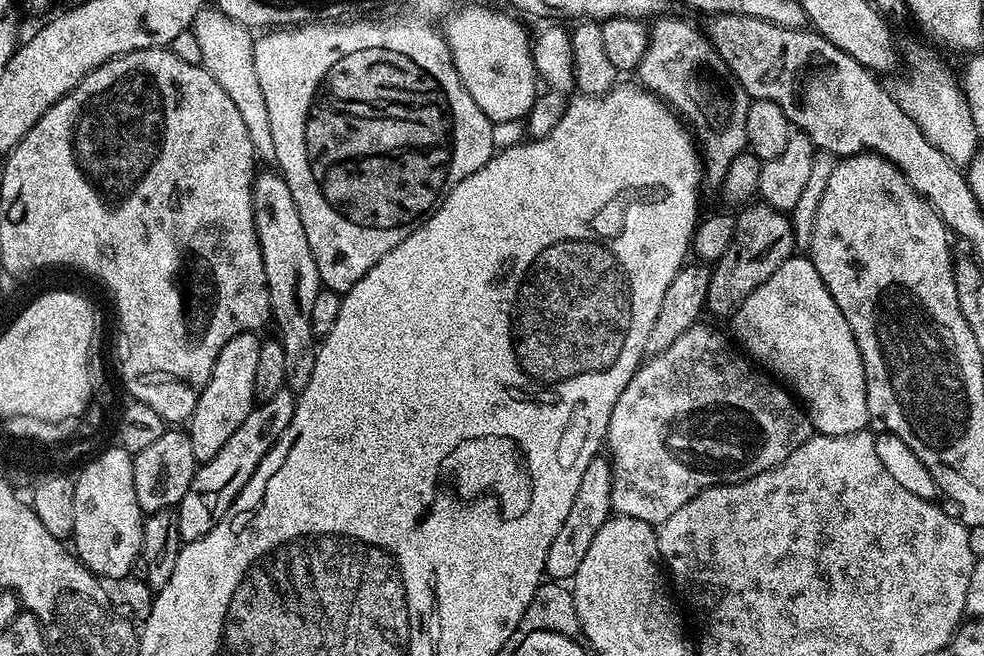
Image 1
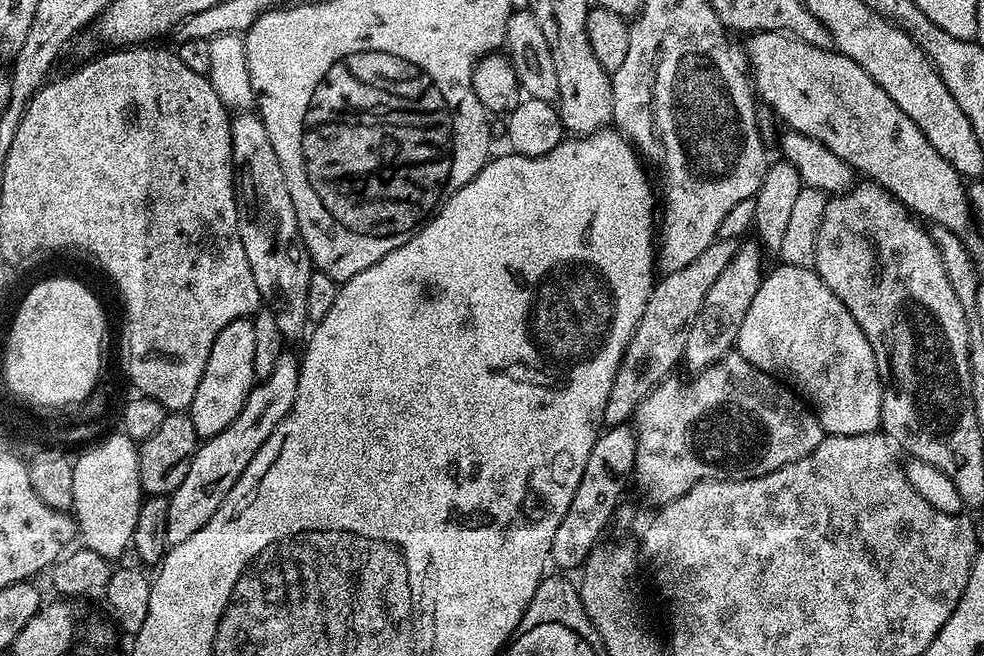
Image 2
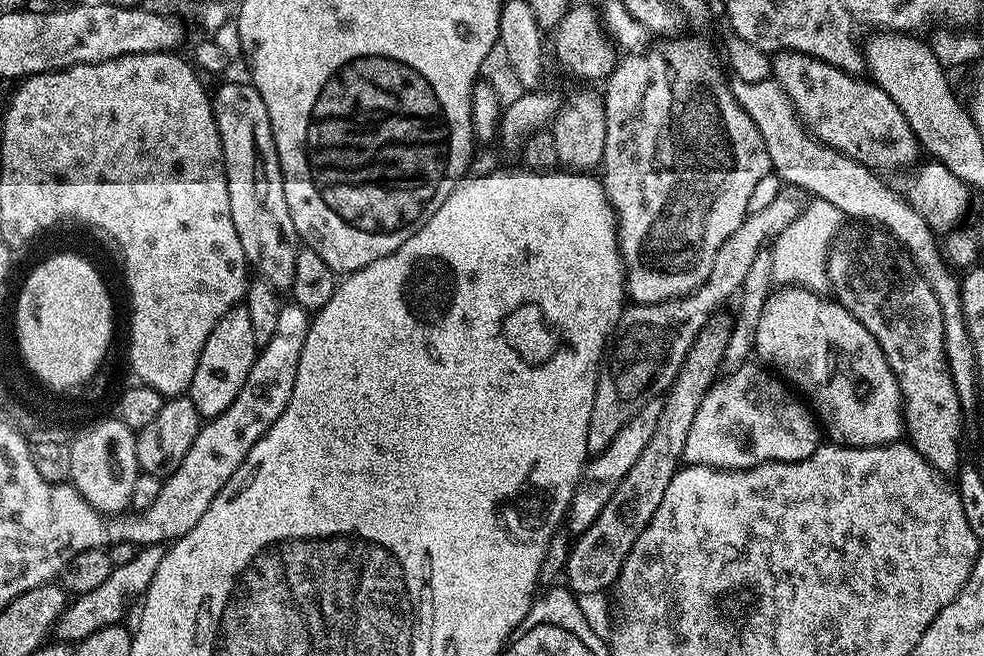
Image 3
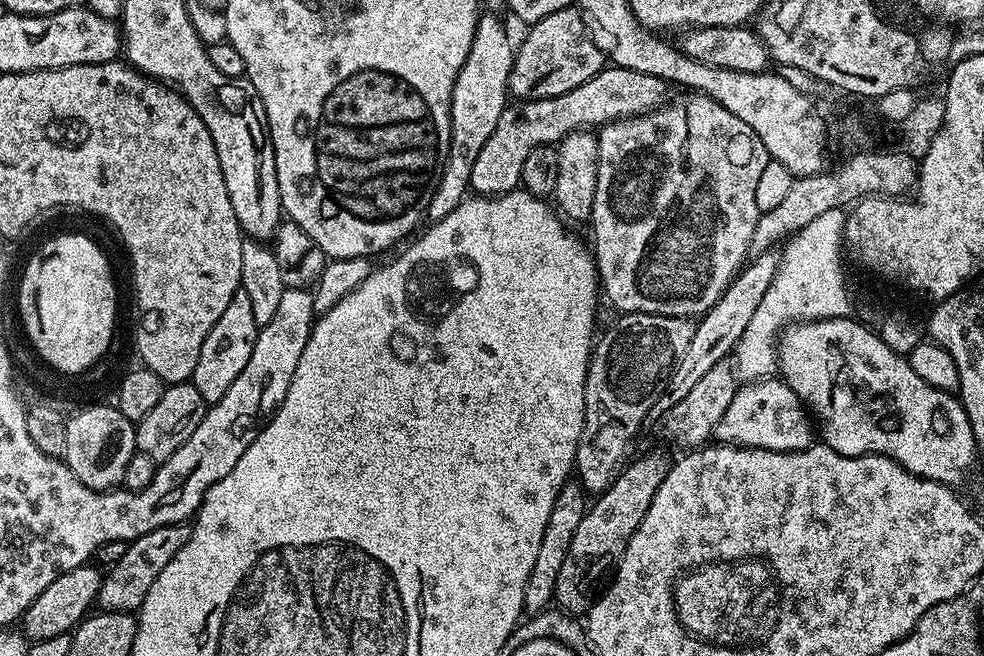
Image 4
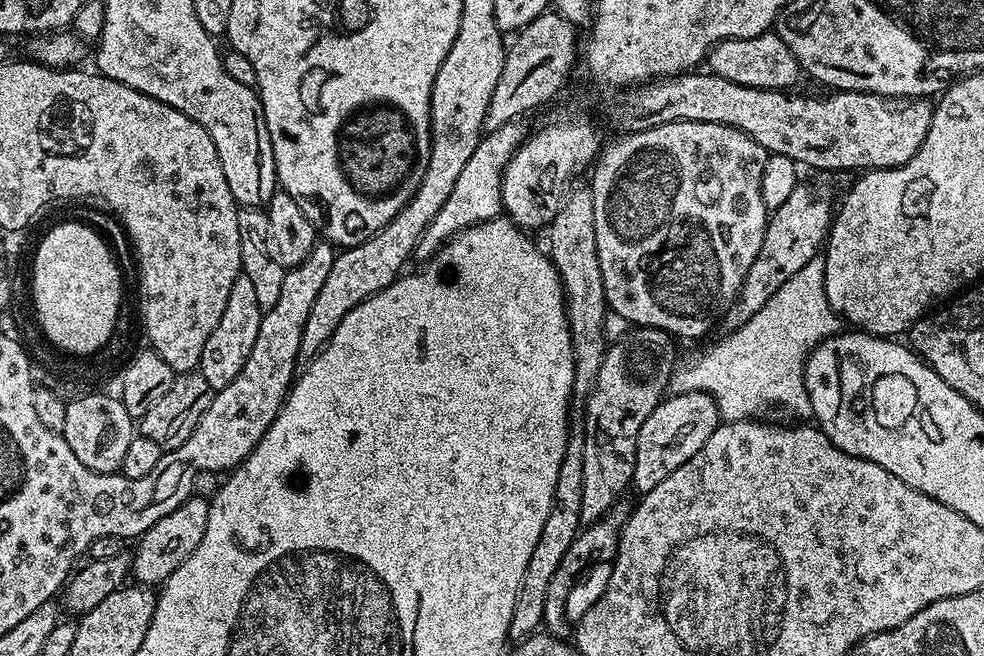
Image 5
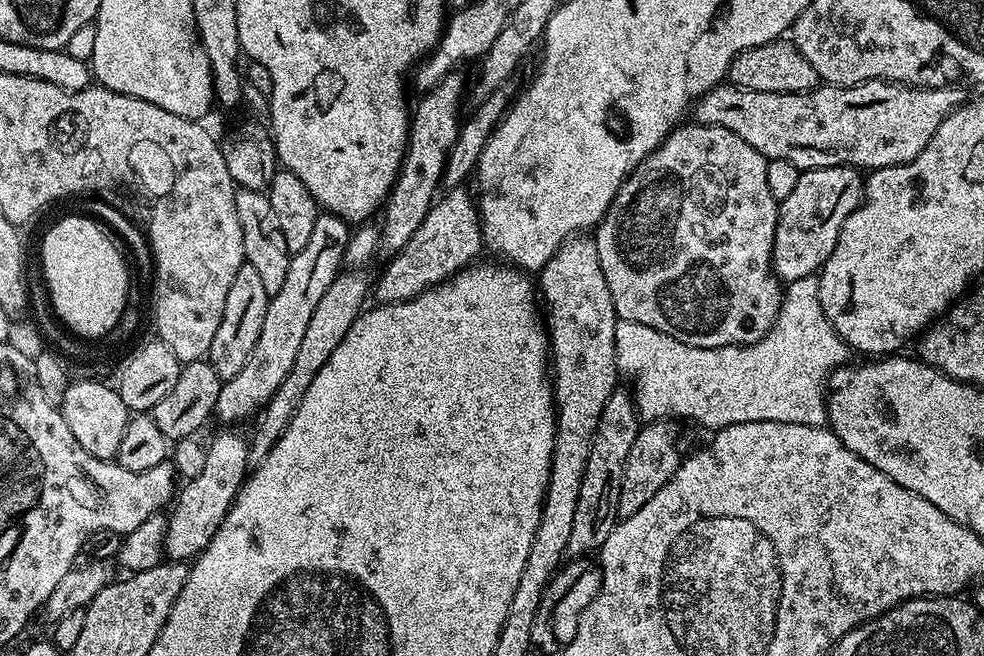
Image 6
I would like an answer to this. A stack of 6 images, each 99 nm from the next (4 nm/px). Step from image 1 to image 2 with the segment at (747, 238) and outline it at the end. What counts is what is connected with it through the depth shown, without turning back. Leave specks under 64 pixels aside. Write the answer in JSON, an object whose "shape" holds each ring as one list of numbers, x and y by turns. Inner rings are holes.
{"shape":[[757,241,743,243,714,285,706,290,702,310,698,310,694,322,690,324,682,361,683,367,688,367,692,374,716,364,735,349,738,330,742,330,742,318,746,318,746,310,750,310,750,302,754,302,754,294,758,294,758,286,764,277,762,258,764,252]]}

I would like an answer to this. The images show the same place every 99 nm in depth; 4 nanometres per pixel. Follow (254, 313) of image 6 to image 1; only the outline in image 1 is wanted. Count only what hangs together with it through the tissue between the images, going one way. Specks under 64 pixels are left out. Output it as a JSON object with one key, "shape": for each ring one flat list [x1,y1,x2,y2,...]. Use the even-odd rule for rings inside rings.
{"shape":[[243,332,230,338,230,342,222,346,214,362,214,370,200,392,192,416,186,421,190,447,194,450,194,458,197,462,214,458,214,454,218,454,218,450,226,446,230,434,234,434,234,430,238,430,238,426,246,422,246,414,252,412,256,400,254,373,258,366,258,350,261,343,261,337,257,333]]}

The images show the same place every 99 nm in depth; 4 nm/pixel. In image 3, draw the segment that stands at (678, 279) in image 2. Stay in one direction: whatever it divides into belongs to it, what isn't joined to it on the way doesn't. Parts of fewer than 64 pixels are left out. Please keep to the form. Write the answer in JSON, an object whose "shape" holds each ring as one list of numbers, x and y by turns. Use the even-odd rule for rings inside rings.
{"shape":[[784,184,778,190,774,202,757,212,749,212,748,217,722,242,721,249,714,256,714,266,710,266,710,274,702,286,698,286,689,296,679,296,676,300,667,300,657,304,632,304,625,307,620,315,620,321,616,324,616,331,610,340,610,347,604,353,604,359,600,361,600,373,596,379,596,389,594,390,594,410,590,410,590,430,586,430,586,446,589,453,595,454,606,450,610,442,614,442,618,430,646,406,646,402,663,397,672,383,676,381,678,370,686,358,686,354,692,349,692,343,698,338,698,334,706,326,710,317,717,315,720,308,728,299,735,297,739,293,742,282,746,278,746,270,754,263,754,258,758,258,760,252,765,251,766,245,775,240,794,218,803,210,806,203,806,193,798,186]]}

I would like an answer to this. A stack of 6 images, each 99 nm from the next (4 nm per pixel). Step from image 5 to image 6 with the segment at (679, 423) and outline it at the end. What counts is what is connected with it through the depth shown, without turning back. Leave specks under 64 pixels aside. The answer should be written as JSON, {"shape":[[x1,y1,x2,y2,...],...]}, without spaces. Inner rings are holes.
{"shape":[[675,419,653,420,641,427,640,433,634,438,634,446,630,446,630,454,622,470,622,486,618,494,618,513,621,517,638,514,662,486,678,470,682,459,680,452,680,428]]}

